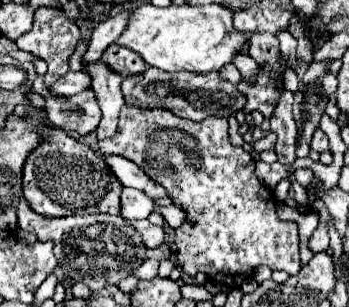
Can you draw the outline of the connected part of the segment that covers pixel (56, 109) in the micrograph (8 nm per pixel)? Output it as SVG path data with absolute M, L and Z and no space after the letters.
M37 77L33 81L33 89L37 89L45 97L47 119L55 127L67 129L67 131L77 131L79 135L85 135L87 125L81 127L79 123L89 121L89 133L97 129L97 125L99 125L99 105L95 101L93 89L81 91L79 95L73 95L73 97L53 97L53 95L49 95L49 91L45 87L43 77Z

